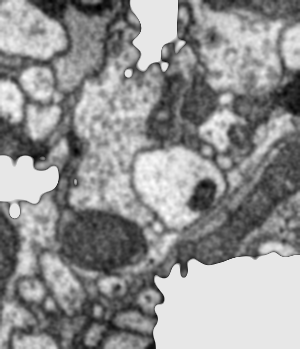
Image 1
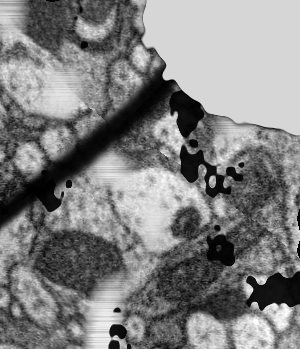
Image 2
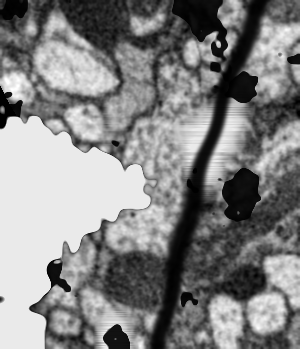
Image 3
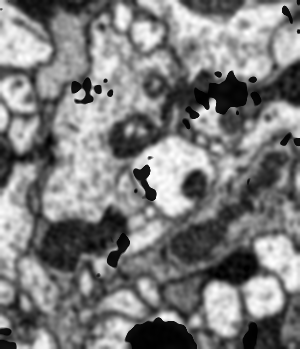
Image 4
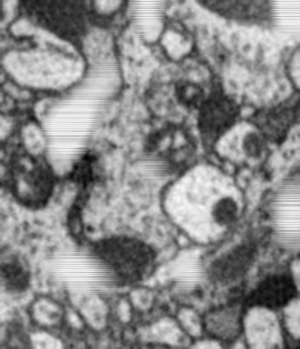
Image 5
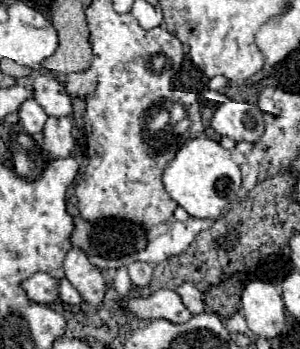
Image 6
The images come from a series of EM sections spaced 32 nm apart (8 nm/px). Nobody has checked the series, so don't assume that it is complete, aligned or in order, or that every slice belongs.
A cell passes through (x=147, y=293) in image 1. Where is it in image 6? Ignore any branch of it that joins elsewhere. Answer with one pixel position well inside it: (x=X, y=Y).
(x=194, y=299)

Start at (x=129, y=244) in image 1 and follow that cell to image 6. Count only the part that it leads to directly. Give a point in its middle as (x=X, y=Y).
(x=107, y=240)

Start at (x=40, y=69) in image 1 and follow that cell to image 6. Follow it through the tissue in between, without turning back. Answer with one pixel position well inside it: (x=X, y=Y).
(x=53, y=96)

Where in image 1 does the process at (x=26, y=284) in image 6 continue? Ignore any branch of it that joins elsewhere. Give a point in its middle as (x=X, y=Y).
(x=31, y=291)

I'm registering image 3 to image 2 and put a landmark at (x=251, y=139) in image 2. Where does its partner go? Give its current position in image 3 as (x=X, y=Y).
(x=297, y=137)

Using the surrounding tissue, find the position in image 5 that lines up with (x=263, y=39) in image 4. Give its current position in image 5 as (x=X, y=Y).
(x=282, y=60)

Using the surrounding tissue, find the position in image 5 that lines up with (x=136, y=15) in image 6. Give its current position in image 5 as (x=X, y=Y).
(x=166, y=44)

